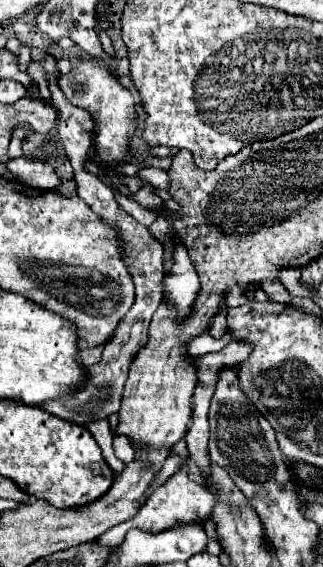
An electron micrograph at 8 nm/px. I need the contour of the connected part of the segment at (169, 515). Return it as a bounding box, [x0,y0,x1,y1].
[100,465,214,545]

